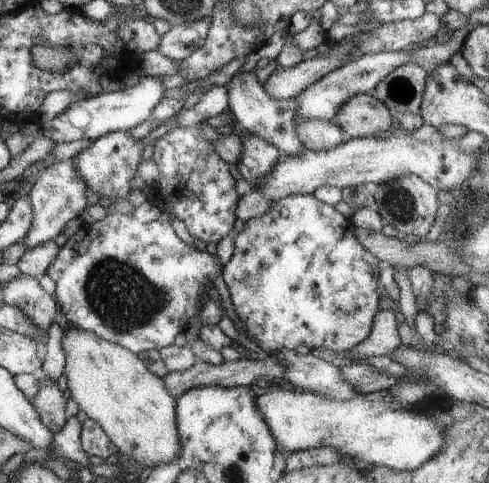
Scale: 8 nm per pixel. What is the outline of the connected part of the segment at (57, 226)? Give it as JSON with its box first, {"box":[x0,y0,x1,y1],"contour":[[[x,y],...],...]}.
{"box":[23,160,89,249],"contour":[[[73,160],[56,161],[47,166],[43,172],[36,174],[36,181],[28,194],[33,210],[32,228],[23,238],[25,247],[31,249],[54,239],[72,218],[77,218],[86,208],[89,193],[85,182],[77,174]]]}

